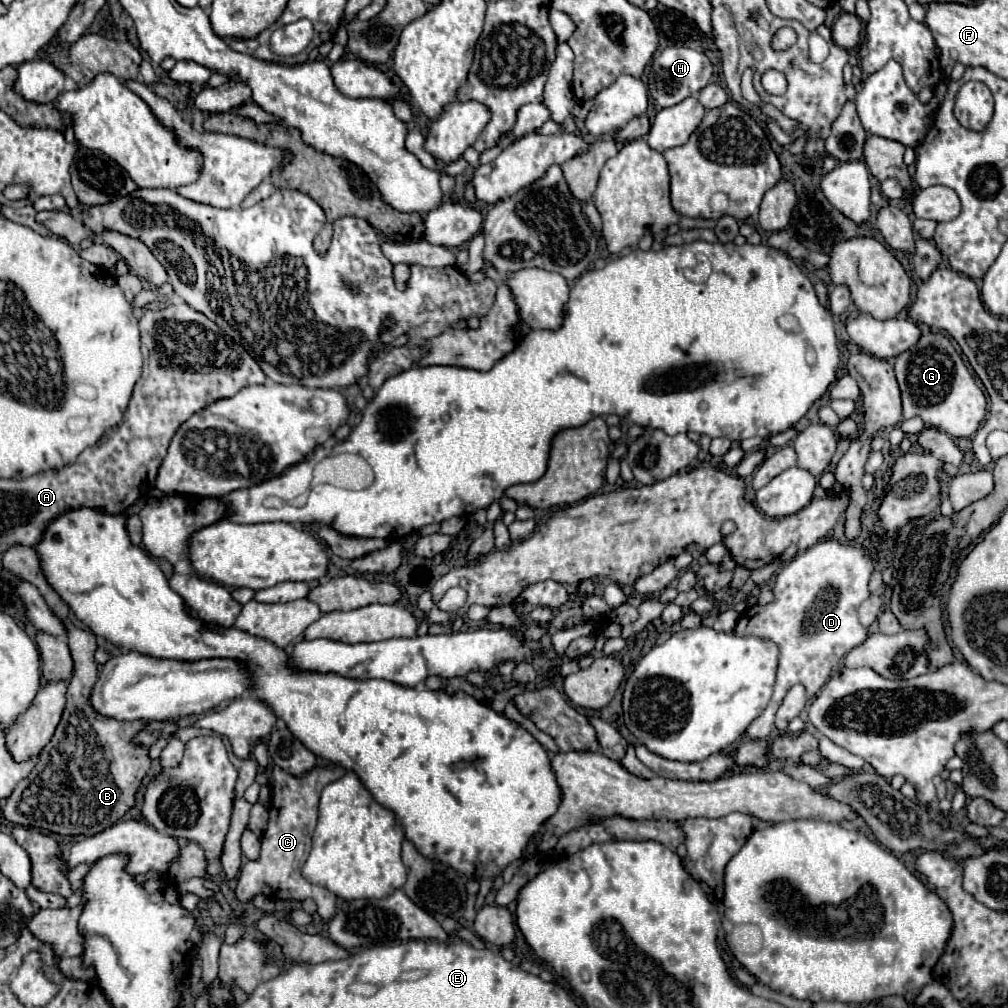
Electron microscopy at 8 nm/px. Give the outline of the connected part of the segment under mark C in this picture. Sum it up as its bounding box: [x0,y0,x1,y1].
[236,766,346,920]

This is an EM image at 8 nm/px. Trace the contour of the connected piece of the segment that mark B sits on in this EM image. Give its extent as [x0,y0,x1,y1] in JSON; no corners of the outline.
[2,546,150,836]

